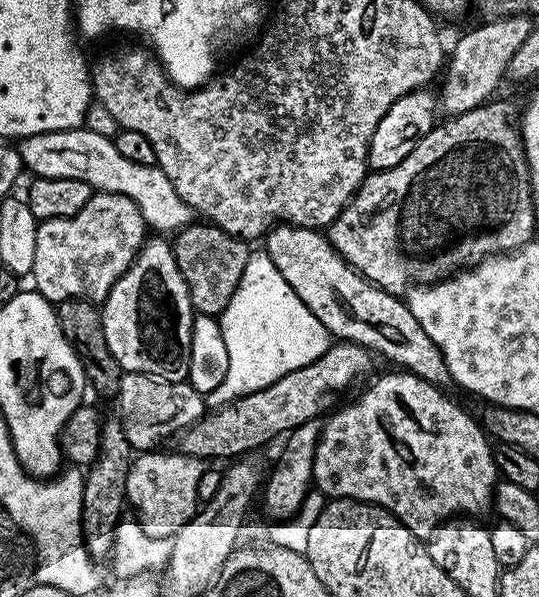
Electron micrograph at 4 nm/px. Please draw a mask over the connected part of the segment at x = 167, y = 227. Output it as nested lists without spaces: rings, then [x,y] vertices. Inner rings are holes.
[[[81,126],[62,130],[61,132],[43,132],[23,137],[18,147],[22,154],[25,169],[33,177],[42,178],[78,178],[78,182],[86,182],[96,192],[113,192],[122,194],[138,206],[145,225],[149,229],[157,228],[157,233],[175,233],[193,223],[192,208],[174,190],[170,178],[155,164],[138,166],[138,162],[130,162],[123,154],[118,154],[118,146],[111,136],[103,136],[94,130]]]

